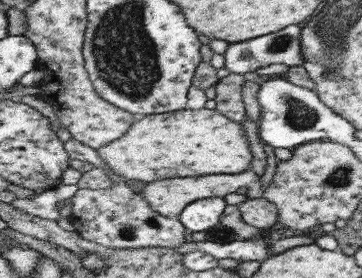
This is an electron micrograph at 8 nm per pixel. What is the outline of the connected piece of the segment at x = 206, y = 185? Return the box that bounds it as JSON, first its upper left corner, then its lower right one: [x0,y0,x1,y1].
[141,168,264,218]

